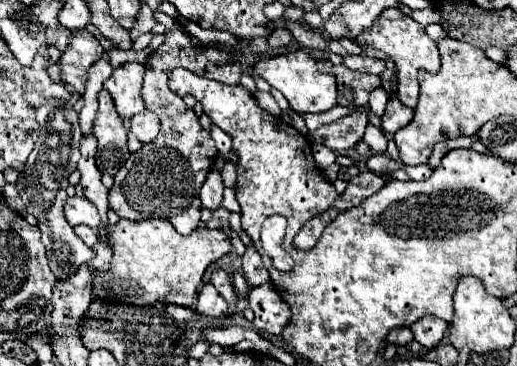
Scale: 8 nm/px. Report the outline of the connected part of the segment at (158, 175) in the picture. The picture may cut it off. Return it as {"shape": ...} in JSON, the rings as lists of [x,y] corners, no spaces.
{"shape":[[[166,30],[164,44],[154,50],[146,62],[146,76],[142,86],[142,98],[148,110],[156,112],[160,118],[160,134],[156,140],[144,144],[138,152],[130,154],[124,168],[114,176],[114,186],[110,188],[110,208],[126,220],[148,220],[148,218],[168,218],[180,234],[190,234],[200,226],[200,184],[204,184],[208,170],[218,154],[212,136],[202,130],[198,116],[190,110],[184,100],[168,88],[168,74],[174,68],[188,68],[196,76],[204,76],[218,82],[236,85],[240,82],[240,62],[234,54],[216,50],[216,44],[204,46],[202,52],[192,44],[192,38],[180,30]]]}

